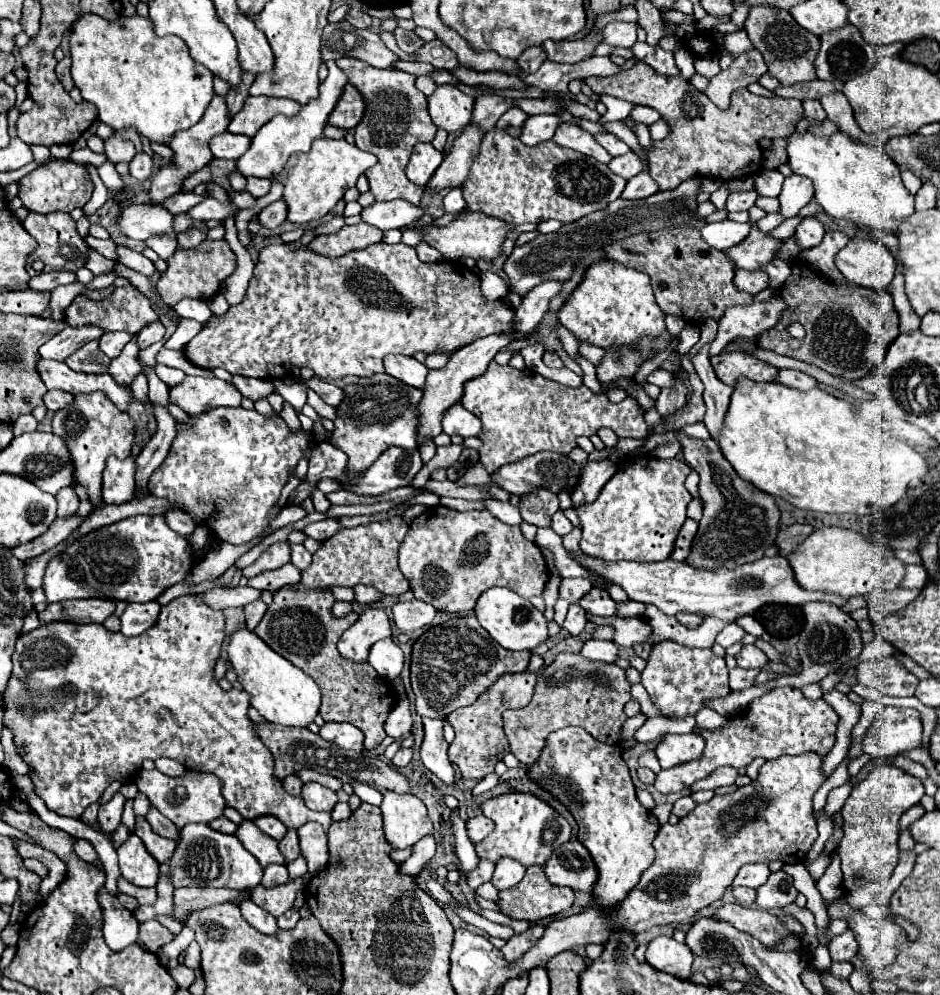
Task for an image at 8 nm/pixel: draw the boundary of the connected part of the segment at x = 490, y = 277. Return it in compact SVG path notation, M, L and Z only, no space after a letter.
M484 271L480 275L481 281L481 295L485 301L495 303L495 301L503 301L509 293L507 285L503 283L503 279L496 273L491 271Z

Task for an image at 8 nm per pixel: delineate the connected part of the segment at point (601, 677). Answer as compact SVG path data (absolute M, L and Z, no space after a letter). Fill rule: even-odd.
M561 653L539 677L535 695L531 703L519 711L505 711L505 735L511 745L511 753L523 763L533 765L539 759L539 753L545 745L545 739L551 731L567 725L585 727L595 739L603 743L619 743L619 727L627 719L623 713L629 695L631 683L625 677L625 671L613 663L589 661L581 655Z

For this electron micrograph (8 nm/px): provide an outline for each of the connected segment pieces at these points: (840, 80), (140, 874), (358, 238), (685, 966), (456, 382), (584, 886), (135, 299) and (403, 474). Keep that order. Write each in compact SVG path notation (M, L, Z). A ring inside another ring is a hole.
M847 23L847 25L843 25L843 29L835 29L835 33L825 33L821 37L821 53L817 55L817 61L815 61L817 77L843 85L851 77L867 73L875 65L875 61L879 61L881 57L899 55L901 49L903 49L903 43L891 43L891 45L883 45L883 47L871 45L861 37L859 29L855 29L851 23Z
M129 835L129 839L117 849L119 855L119 867L121 875L137 885L137 887L155 887L157 883L157 873L159 873L159 863L143 849L143 841L139 837Z
M367 223L357 225L343 225L337 233L331 235L317 235L309 247L325 257L341 257L355 249L365 249L367 245L379 243L383 239L383 231L375 229Z
M659 935L647 943L647 963L663 973L669 973L679 979L687 979L691 975L693 953L687 945L677 943L669 935Z
M483 337L479 341L473 341L473 345L467 345L459 351L453 353L451 361L443 367L443 369L431 369L429 375L427 375L427 383L425 383L425 393L423 393L423 401L419 403L419 413L421 413L421 419L419 419L419 439L417 443L421 443L427 435L435 437L441 433L441 419L443 419L443 413L455 405L461 395L463 395L463 383L469 381L469 379L475 379L479 375L485 373L487 365L491 363L491 359L495 357L495 353L503 347L507 347L509 343L513 343L517 337Z
M573 837L555 849L545 865L545 875L553 885L593 893L599 871L595 871L595 861L589 851Z
M133 285L117 287L115 293L103 301L93 301L85 295L79 295L69 305L69 315L65 309L65 321L67 317L69 317L69 325L73 327L83 327L87 323L93 323L103 327L105 331L127 331L127 333L137 333L139 329L143 329L143 325L149 325L151 321L159 321L159 315L151 307L149 299L141 291L137 291Z
M391 447L367 469L365 477L357 483L345 483L347 491L353 491L357 495L381 495L385 491L411 485L413 477L423 467L423 459L419 455L419 449L403 449L403 447Z

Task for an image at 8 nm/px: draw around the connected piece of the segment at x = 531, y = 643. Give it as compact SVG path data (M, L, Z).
M491 587L483 595L479 595L479 601L475 605L475 615L481 623L481 627L505 649L509 651L533 651L539 643L547 639L547 621L541 611L537 611L529 599L519 597L515 591L507 591L503 587Z

